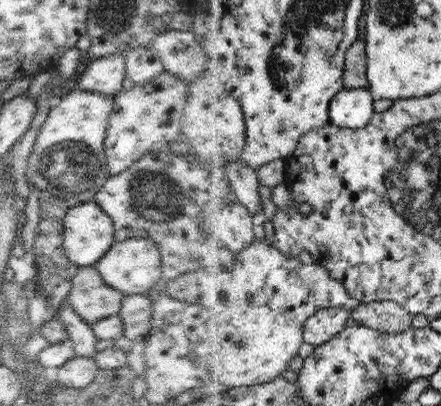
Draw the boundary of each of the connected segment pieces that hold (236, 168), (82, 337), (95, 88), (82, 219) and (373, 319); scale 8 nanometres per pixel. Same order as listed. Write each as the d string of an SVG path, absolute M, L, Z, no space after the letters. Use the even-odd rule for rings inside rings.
M242 160L229 162L224 166L224 170L227 172L233 195L238 197L238 201L246 205L254 215L260 211L264 213L264 203L260 194L260 185L263 184L257 170Z
M66 301L58 310L60 318L68 331L69 339L74 343L75 354L92 358L96 350L97 336L95 332L75 311L74 307Z
M114 53L108 57L93 59L92 64L74 84L90 92L115 95L120 91L126 76L125 53Z
M94 201L69 208L63 235L66 257L78 268L95 265L115 242L112 220Z
M395 300L364 303L352 313L352 320L388 334L400 334L413 327L415 315Z

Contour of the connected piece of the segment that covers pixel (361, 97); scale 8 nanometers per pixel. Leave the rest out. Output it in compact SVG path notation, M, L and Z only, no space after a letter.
M371 89L341 90L331 104L332 124L344 128L366 128L377 114Z

